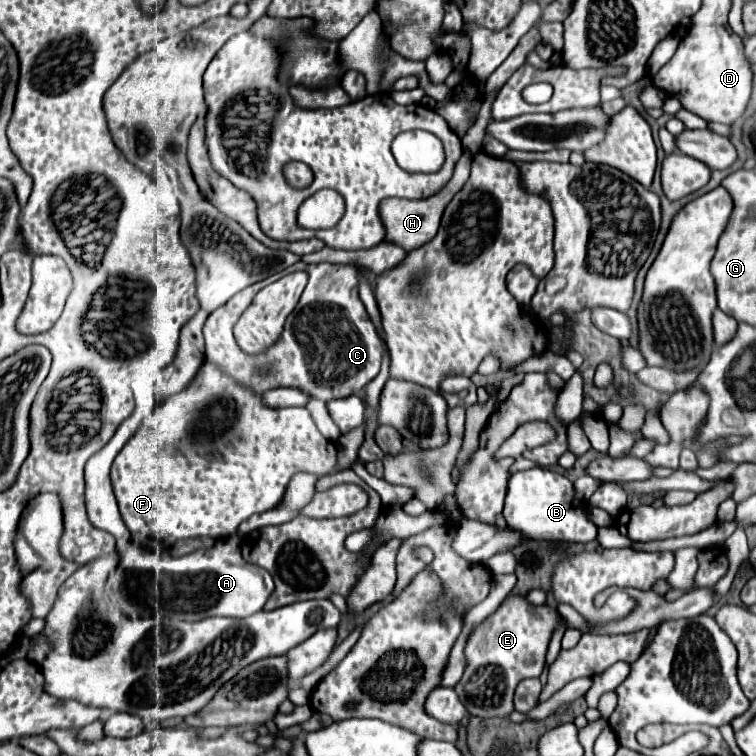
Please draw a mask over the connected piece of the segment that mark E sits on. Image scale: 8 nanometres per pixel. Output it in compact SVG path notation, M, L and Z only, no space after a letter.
M508 595L502 601L502 605L494 611L494 615L490 615L490 619L484 619L478 627L474 627L474 631L466 639L466 647L464 647L466 671L454 687L466 711L476 717L508 717L514 711L512 697L516 685L526 677L540 677L540 673L544 671L544 657L548 643L552 639L552 633L560 625L566 625L566 619L558 613L556 607L548 607L548 605L536 607L528 603L526 597L522 595Z

